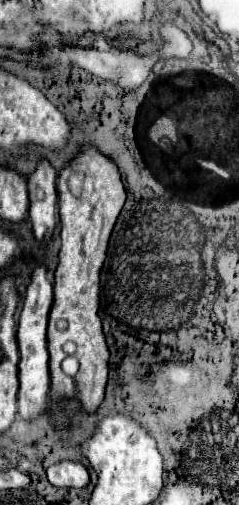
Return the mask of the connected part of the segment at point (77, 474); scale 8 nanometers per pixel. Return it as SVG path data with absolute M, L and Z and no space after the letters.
M58 462L48 468L48 482L52 486L68 486L68 488L84 488L90 482L90 474L80 462Z

